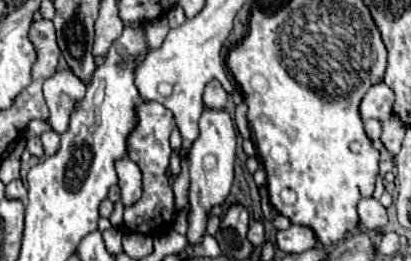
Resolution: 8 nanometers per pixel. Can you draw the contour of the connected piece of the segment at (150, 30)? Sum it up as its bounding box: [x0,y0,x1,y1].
[144,18,168,48]

